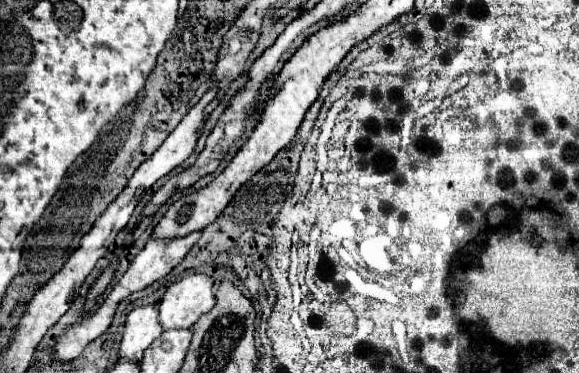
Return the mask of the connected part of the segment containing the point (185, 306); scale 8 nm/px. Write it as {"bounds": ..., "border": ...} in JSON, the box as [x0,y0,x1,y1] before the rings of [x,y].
{"bounds":[159,274,215,330],"border":[[[189,274],[171,284],[159,302],[159,322],[163,330],[193,328],[193,324],[213,308],[215,282],[205,274]]]}

